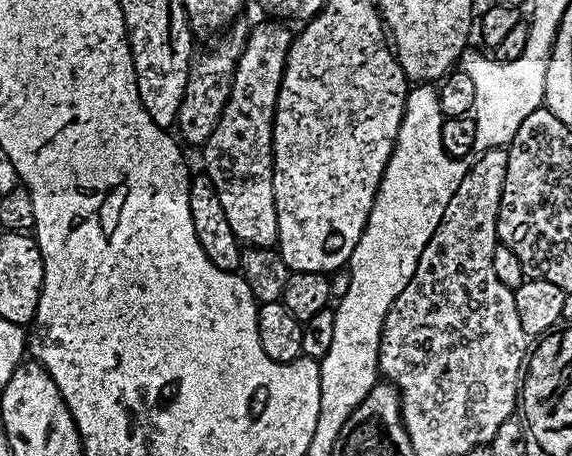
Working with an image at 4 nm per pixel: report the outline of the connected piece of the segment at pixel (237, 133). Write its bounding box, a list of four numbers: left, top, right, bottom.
[201,20,293,248]

